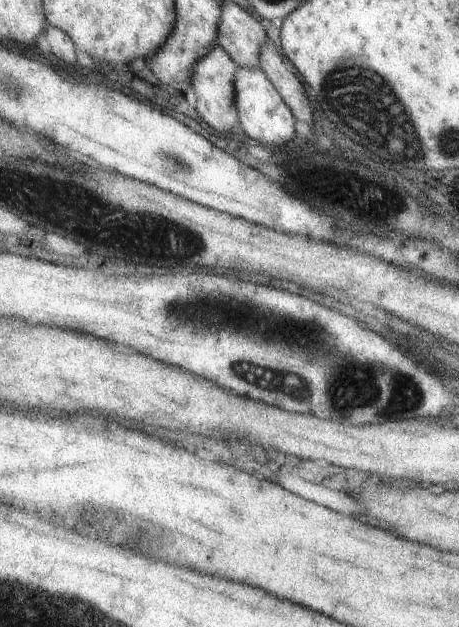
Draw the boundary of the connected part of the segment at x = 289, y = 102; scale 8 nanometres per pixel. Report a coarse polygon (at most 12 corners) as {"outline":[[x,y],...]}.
{"outline":[[266,37],[259,68],[295,119],[312,125],[312,106],[300,79]]}

